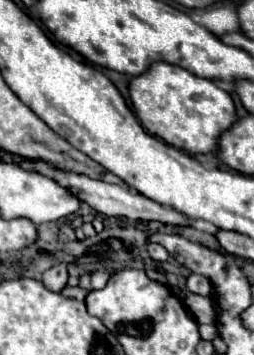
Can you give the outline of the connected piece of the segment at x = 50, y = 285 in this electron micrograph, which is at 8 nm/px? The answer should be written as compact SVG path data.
M55 264L43 272L43 280L47 290L61 292L67 286L67 264Z

